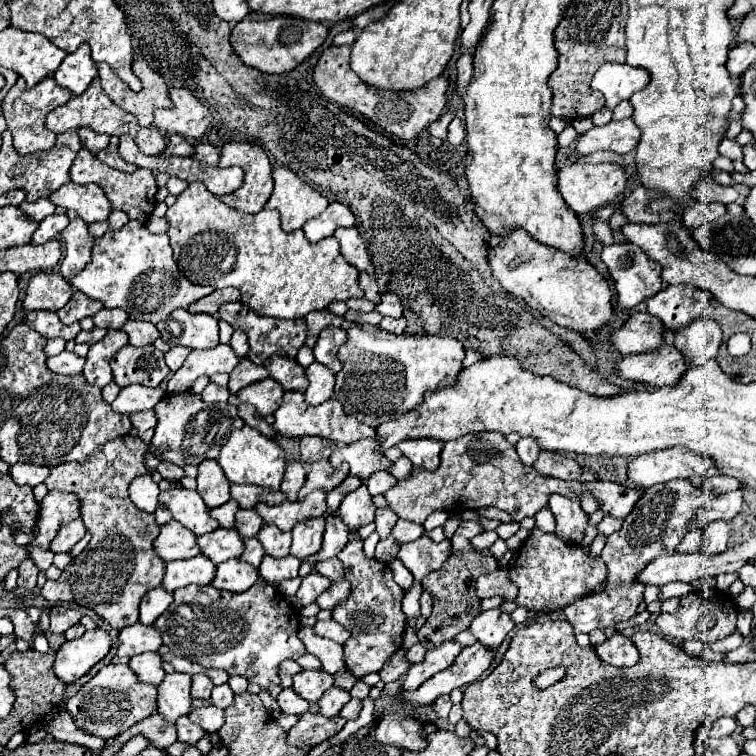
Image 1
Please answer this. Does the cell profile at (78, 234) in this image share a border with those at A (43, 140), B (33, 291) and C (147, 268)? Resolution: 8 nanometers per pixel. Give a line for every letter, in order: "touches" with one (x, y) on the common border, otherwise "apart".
A: apart
B: touches (63, 276)
C: touches (87, 264)

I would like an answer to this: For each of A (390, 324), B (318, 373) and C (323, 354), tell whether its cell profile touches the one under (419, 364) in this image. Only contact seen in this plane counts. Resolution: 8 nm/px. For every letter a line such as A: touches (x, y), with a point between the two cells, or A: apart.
A: touches (388, 331)
B: touches (334, 383)
C: touches (338, 351)

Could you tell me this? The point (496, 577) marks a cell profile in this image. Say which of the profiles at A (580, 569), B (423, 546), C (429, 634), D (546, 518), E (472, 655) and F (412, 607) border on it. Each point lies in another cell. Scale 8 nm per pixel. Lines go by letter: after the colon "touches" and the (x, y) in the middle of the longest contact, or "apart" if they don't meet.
A: touches (514, 584)
B: apart
C: touches (475, 587)
D: apart
E: apart
F: apart

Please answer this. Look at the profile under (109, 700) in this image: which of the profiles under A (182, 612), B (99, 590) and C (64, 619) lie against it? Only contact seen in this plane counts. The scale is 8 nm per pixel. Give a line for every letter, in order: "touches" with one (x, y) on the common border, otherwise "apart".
A: apart
B: apart
C: apart

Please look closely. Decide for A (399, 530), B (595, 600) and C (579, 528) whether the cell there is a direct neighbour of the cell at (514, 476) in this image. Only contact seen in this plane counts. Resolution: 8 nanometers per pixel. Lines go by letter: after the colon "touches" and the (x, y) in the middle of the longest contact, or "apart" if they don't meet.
A: touches (411, 520)
B: touches (635, 504)
C: touches (561, 494)

